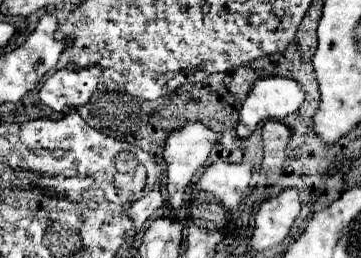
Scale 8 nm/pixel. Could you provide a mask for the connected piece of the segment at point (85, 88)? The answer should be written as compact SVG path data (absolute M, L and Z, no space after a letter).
M81 68L81 70L57 70L49 76L41 90L41 102L56 112L64 112L67 106L83 106L89 102L97 88L101 68Z

